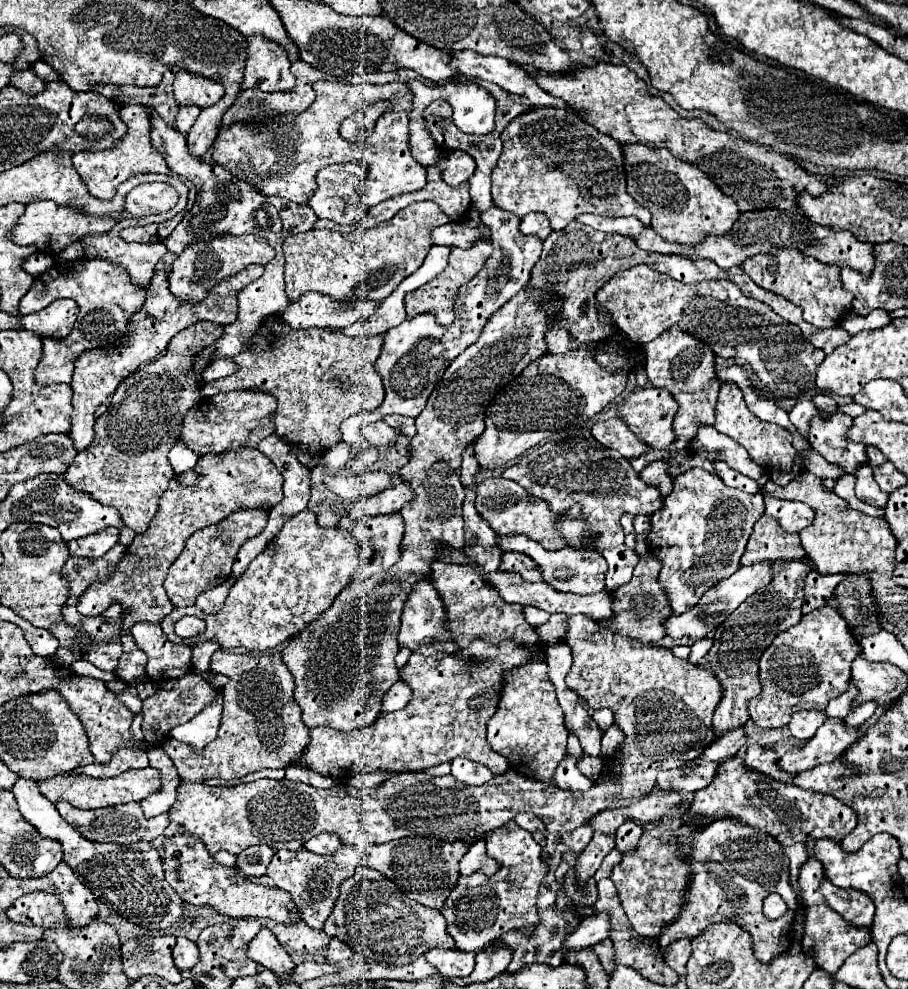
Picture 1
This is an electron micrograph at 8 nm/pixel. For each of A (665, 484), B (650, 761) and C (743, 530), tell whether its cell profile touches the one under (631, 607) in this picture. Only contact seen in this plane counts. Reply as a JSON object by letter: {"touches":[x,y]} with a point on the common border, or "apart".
{"A":"apart","B":{"touches":[624,635]},"C":{"touches":[660,571]}}

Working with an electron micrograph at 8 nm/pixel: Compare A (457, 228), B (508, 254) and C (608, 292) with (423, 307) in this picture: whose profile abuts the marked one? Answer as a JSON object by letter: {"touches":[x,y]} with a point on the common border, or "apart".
{"A":{"touches":[471,246]},"B":{"touches":[434,315]},"C":"apart"}

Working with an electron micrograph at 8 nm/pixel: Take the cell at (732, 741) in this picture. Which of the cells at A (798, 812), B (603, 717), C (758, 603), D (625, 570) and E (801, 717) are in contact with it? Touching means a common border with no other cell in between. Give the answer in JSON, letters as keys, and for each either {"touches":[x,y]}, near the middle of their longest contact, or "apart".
{"A":{"touches":[728,759]},"B":"apart","C":{"touches":[729,732]},"D":"apart","E":"apart"}

